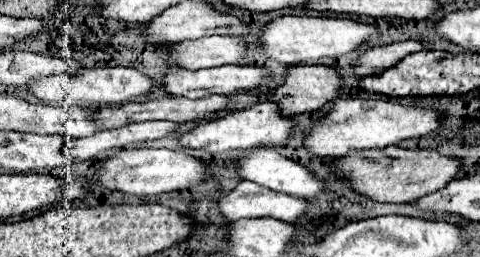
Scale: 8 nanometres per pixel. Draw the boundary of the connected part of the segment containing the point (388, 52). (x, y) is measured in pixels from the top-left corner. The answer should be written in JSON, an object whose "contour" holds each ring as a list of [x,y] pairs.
{"contour":[[[397,41],[397,43],[389,43],[389,45],[371,47],[371,49],[363,51],[359,55],[357,63],[353,65],[355,75],[367,77],[371,73],[379,73],[379,69],[389,69],[391,65],[395,65],[395,61],[401,61],[405,55],[417,53],[421,49],[423,49],[423,45],[419,41]]]}

